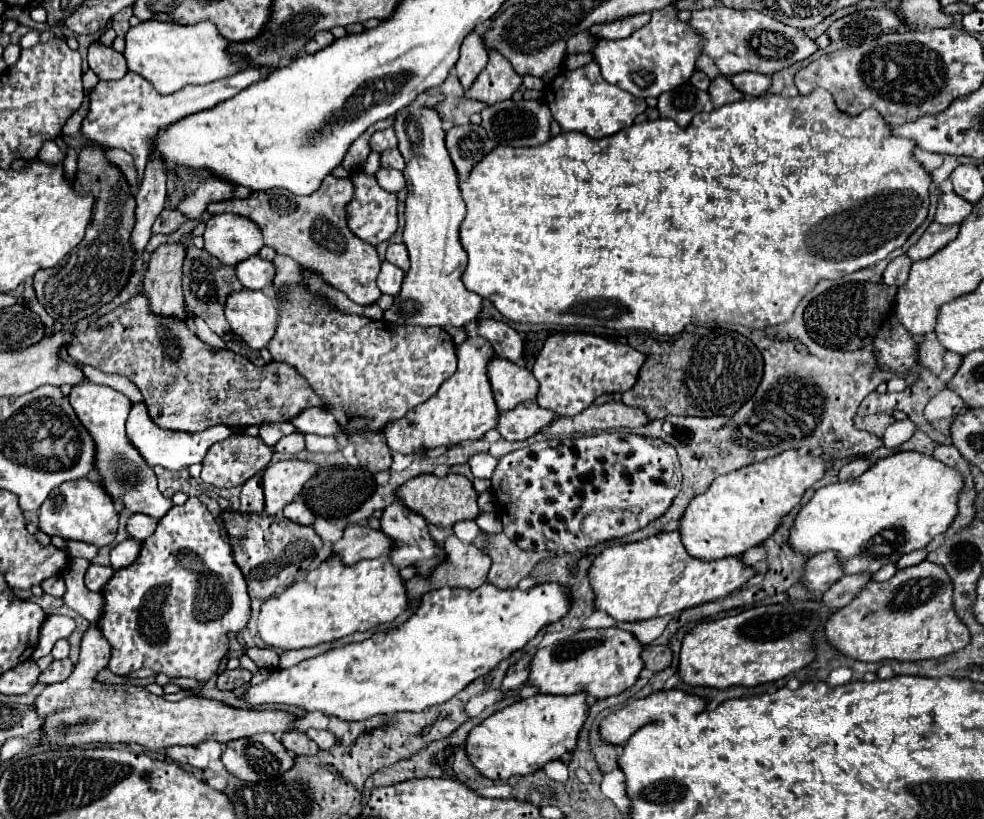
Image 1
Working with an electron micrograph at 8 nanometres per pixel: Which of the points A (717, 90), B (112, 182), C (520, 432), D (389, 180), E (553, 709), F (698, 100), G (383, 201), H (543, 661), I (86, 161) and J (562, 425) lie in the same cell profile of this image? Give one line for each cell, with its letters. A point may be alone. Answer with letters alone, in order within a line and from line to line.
A
B I
C
D
E
F
G
H
J

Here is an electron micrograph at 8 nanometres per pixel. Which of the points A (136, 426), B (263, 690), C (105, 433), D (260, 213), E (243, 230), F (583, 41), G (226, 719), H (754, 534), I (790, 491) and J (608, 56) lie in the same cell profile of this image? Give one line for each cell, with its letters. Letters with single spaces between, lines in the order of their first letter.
A
B
C
D
E
F
G
H I
J

